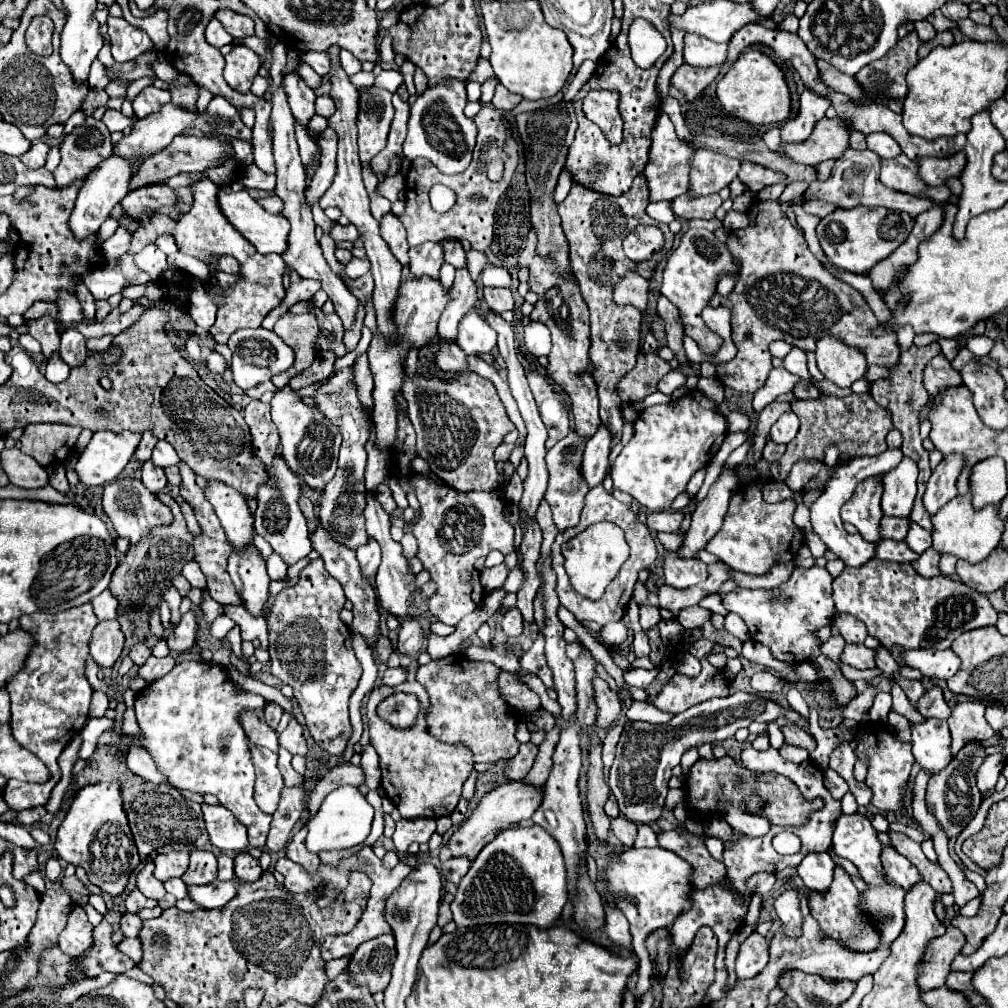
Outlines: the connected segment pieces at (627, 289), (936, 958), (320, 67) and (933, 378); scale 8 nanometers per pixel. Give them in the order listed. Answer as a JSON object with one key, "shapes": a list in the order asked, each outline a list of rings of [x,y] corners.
{"shapes":[[[[629,272],[614,287],[614,301],[631,304],[643,311],[648,303],[650,283],[635,272]]],[[[947,925],[945,935],[935,937],[927,945],[925,957],[919,965],[921,991],[929,991],[945,985],[945,979],[951,971],[951,963],[963,949],[963,945],[965,945],[965,935],[953,925]]],[[[328,50],[324,52],[307,51],[307,53],[301,53],[301,61],[311,65],[314,71],[321,77],[326,76],[330,71]]],[[[943,355],[933,357],[925,367],[925,389],[929,395],[937,395],[945,387],[959,387],[961,375]]]]}

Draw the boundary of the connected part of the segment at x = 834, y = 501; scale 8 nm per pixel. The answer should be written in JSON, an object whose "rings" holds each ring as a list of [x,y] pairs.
{"rings":[[[887,449],[875,457],[853,457],[853,463],[845,463],[845,467],[841,467],[841,471],[837,471],[837,475],[833,475],[833,479],[829,481],[829,487],[825,487],[823,495],[813,503],[813,507],[811,507],[813,531],[825,541],[827,549],[831,549],[845,565],[849,565],[849,567],[865,565],[869,559],[875,557],[875,545],[865,541],[859,533],[849,535],[843,529],[843,521],[839,517],[843,503],[853,495],[853,489],[857,487],[859,481],[863,481],[865,477],[871,477],[871,475],[879,475],[879,473],[883,475],[885,471],[891,471],[893,467],[897,467],[897,463],[901,463],[901,459],[903,459],[901,449]]]}

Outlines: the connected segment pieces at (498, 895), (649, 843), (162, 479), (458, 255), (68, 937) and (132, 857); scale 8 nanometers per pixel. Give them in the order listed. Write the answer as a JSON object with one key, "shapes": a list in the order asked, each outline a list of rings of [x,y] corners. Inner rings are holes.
{"shapes":[[[[511,827],[501,831],[471,863],[451,901],[457,927],[485,923],[531,923],[551,927],[569,899],[567,869],[561,847],[543,827]]],[[[639,825],[635,847],[655,847],[655,845],[657,845],[657,835],[647,825]]],[[[147,461],[147,463],[143,465],[141,473],[143,473],[143,483],[145,483],[145,487],[147,487],[149,491],[161,493],[161,491],[165,489],[167,477],[165,477],[165,471],[163,471],[161,467],[155,467],[151,461]]],[[[449,239],[449,241],[443,241],[441,245],[445,249],[445,261],[447,263],[451,263],[453,267],[463,267],[465,265],[465,251],[463,251],[459,241]]],[[[75,907],[69,913],[67,925],[59,935],[59,947],[63,949],[63,953],[79,959],[93,945],[91,931],[93,931],[93,925],[87,921],[85,911],[81,907]]],[[[117,783],[87,785],[73,799],[69,813],[65,815],[57,839],[57,857],[75,867],[83,867],[87,879],[109,895],[121,895],[127,889],[129,875],[139,865],[139,855],[133,843],[131,829],[121,805],[121,791]]]]}

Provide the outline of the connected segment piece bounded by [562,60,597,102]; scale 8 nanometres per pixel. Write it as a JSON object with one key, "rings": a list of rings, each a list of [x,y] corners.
{"rings":[[[585,60],[578,69],[568,91],[563,97],[564,102],[571,101],[579,92],[579,89],[589,81],[597,69],[597,62]]]}

